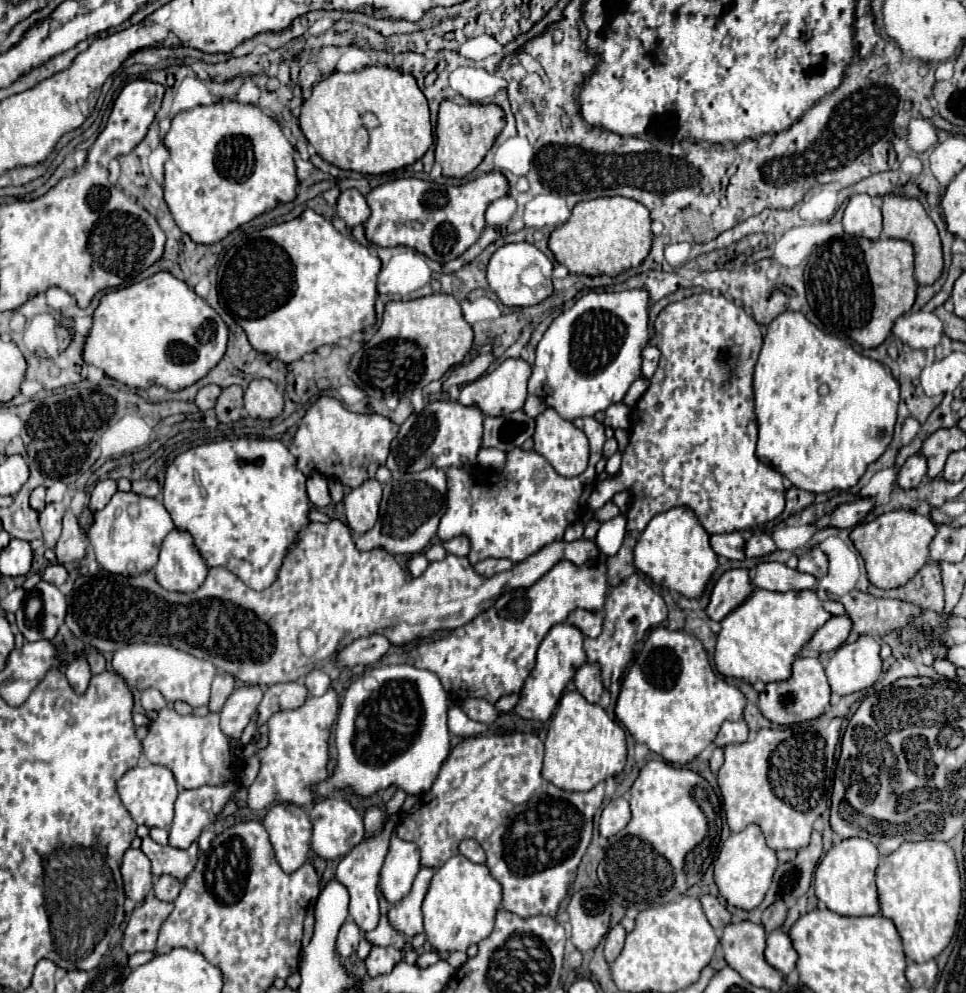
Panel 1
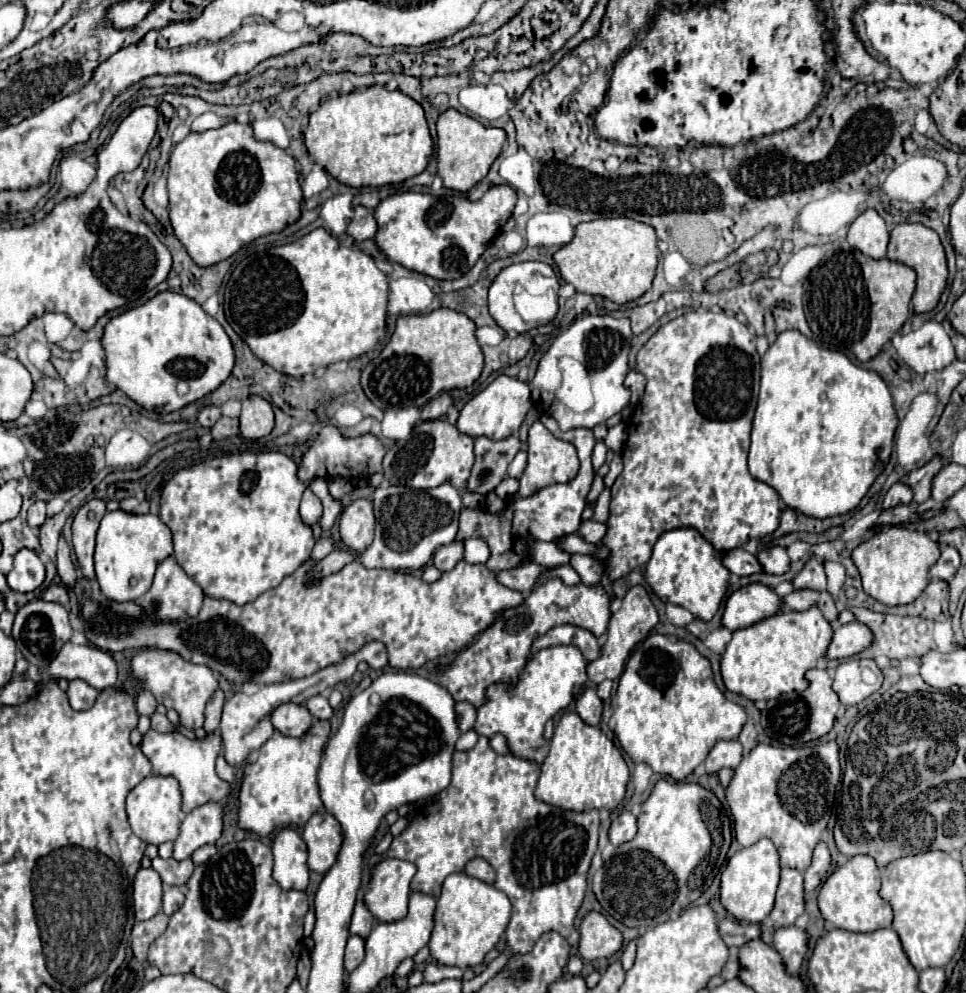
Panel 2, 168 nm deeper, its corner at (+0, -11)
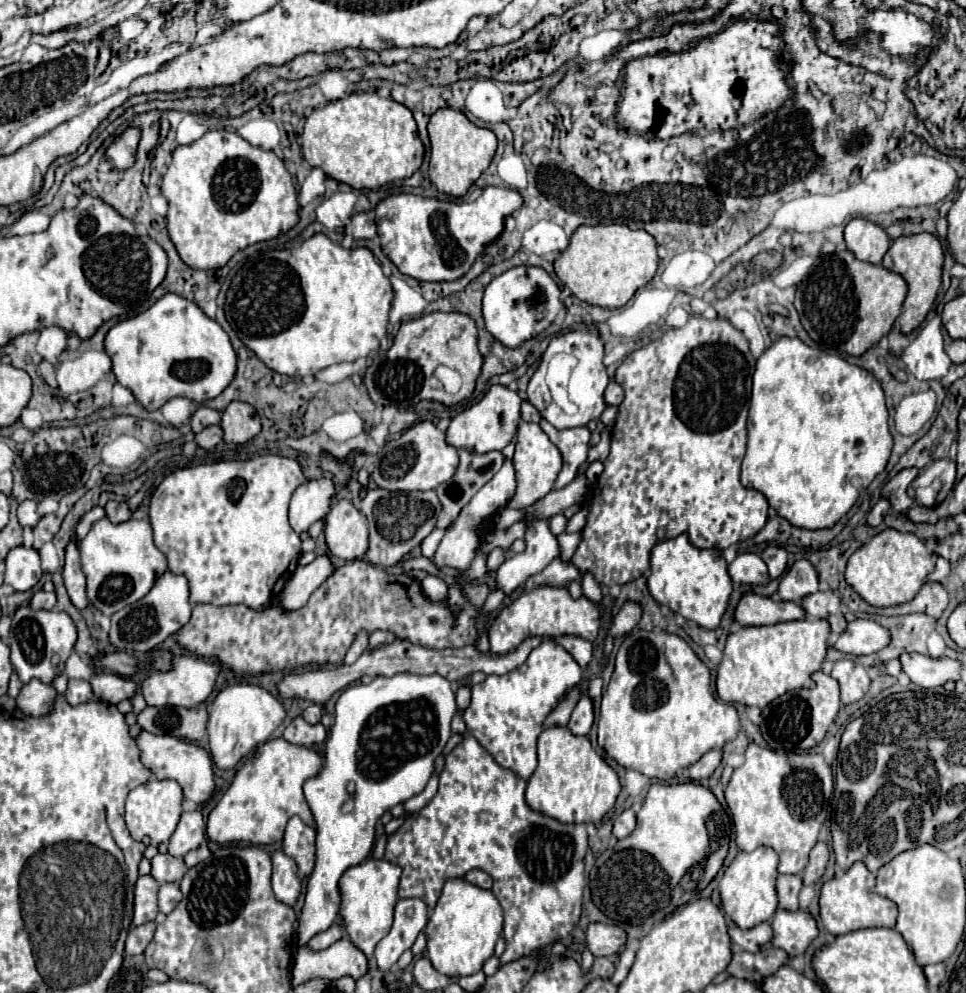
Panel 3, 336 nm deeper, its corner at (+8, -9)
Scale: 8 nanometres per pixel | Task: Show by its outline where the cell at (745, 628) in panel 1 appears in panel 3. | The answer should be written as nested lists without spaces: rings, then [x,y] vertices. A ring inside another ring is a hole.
[[[789,620],[773,626],[743,626],[737,632],[727,636],[723,650],[723,660],[717,668],[717,694],[723,702],[741,702],[745,706],[767,706],[777,696],[795,688],[813,688],[815,682],[811,674],[821,668],[821,662],[827,652],[829,624],[827,620]]]

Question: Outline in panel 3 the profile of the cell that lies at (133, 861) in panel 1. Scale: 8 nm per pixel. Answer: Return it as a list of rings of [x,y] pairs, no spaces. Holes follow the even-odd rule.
[[[139,876],[135,884],[135,906],[133,906],[133,924],[145,924],[157,916],[157,890],[159,884],[153,876]]]

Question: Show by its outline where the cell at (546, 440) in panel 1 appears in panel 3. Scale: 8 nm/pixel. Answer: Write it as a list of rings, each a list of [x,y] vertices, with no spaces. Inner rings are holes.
[[[521,422],[517,428],[515,442],[517,444],[515,444],[513,464],[515,464],[515,472],[517,472],[517,492],[509,500],[507,508],[521,508],[523,510],[523,508],[531,506],[533,502],[537,502],[539,498],[543,498],[553,488],[553,482],[563,468],[563,458],[561,458],[561,452],[555,448],[555,444],[539,428],[539,424]]]

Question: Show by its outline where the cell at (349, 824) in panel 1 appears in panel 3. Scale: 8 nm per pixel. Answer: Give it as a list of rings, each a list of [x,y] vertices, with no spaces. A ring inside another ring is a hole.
[[[293,816],[285,828],[283,852],[299,866],[299,876],[309,876],[315,868],[315,828],[303,824],[299,816]]]

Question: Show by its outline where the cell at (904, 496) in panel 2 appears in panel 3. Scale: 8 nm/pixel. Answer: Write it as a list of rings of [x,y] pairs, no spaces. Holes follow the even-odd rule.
[[[879,498],[879,502],[871,508],[871,512],[867,514],[867,524],[869,526],[877,526],[877,524],[881,524],[883,522],[883,518],[885,518],[885,514],[891,510],[891,502],[887,500],[887,498]]]

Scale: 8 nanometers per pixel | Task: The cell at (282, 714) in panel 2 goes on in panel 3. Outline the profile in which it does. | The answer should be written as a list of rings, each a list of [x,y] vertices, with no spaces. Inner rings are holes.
[[[297,716],[295,720],[291,720],[285,730],[283,730],[283,738],[287,742],[293,742],[293,744],[303,744],[303,746],[313,746],[313,744],[319,744],[327,738],[327,730],[325,726],[319,722],[319,724],[307,724],[301,716]]]

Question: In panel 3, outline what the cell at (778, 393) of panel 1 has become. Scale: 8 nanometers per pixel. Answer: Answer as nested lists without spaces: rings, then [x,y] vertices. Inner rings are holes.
[[[783,336],[761,354],[752,377],[741,484],[763,492],[777,514],[791,524],[799,528],[829,528],[849,512],[859,492],[885,470],[893,448],[887,418],[883,388],[871,372],[835,354],[811,348],[799,338]]]

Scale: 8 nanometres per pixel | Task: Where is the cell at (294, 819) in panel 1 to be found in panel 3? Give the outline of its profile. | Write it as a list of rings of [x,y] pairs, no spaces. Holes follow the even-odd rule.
[[[275,850],[271,854],[271,860],[273,860],[273,878],[271,878],[273,892],[275,892],[277,900],[293,906],[299,892],[301,892],[301,880],[297,876],[297,864],[283,850]]]

